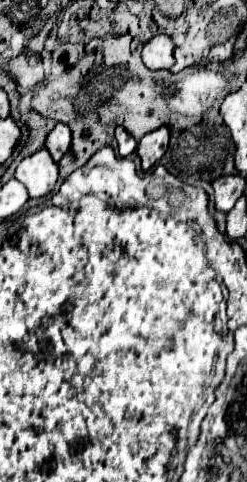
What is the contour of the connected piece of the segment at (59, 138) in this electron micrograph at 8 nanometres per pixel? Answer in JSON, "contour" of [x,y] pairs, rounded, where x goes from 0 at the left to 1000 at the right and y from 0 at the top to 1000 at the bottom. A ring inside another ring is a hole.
{"contour":[[[231,255],[231,259],[215,263],[215,272],[206,272],[206,276],[190,280],[190,288],[182,288],[182,309],[206,317],[215,334],[239,334],[239,330],[263,322],[263,313],[279,309],[279,301],[287,301],[279,259]]]}

